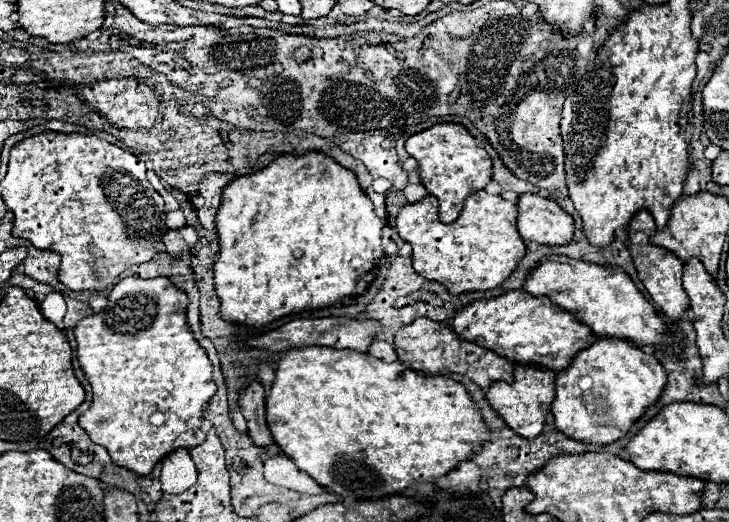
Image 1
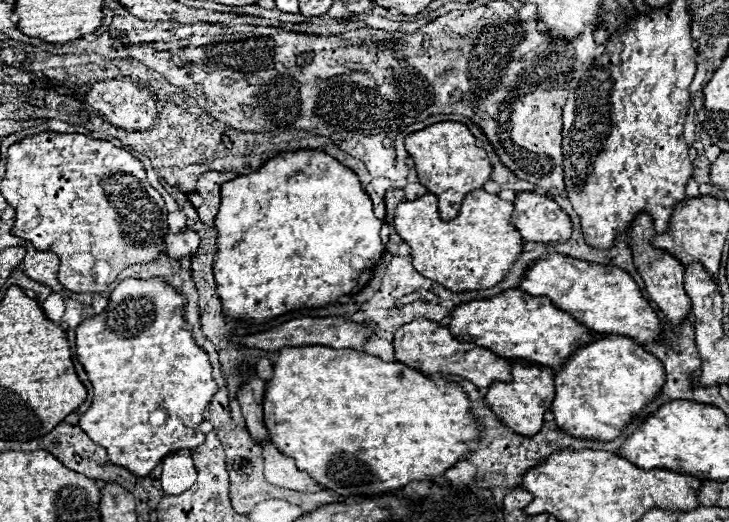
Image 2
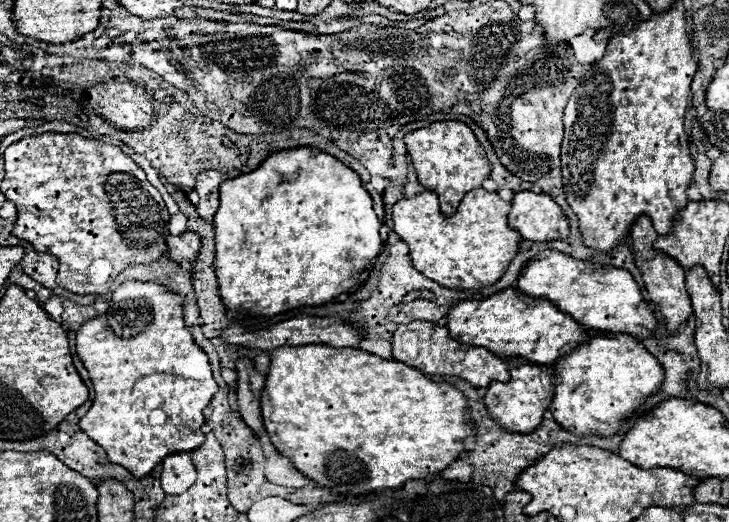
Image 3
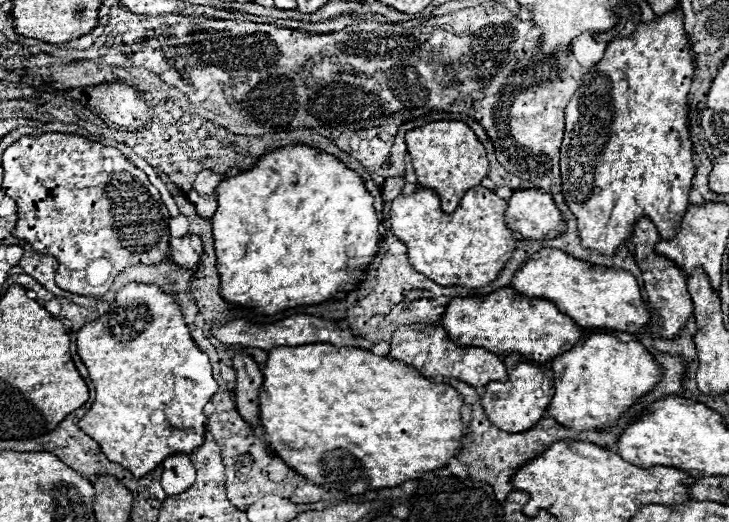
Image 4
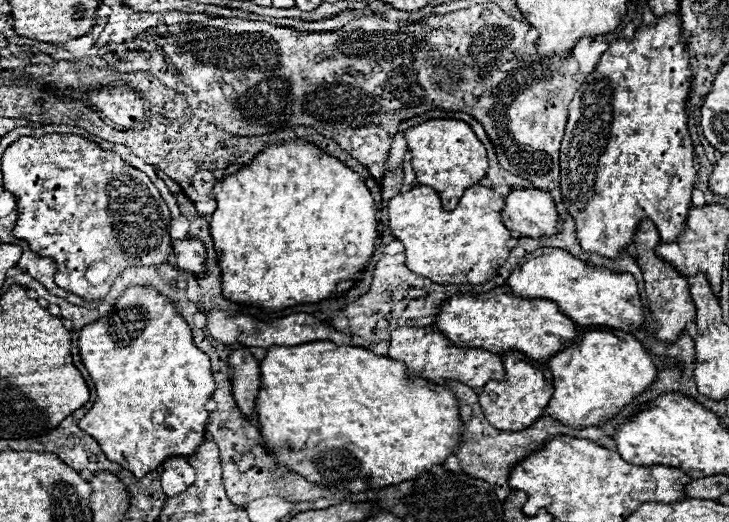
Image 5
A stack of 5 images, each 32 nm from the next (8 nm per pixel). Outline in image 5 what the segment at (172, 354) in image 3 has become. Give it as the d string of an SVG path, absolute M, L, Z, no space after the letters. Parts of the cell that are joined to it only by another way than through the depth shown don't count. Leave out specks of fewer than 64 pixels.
M128 288L108 316L80 330L78 346L82 362L96 386L96 402L78 426L98 440L108 460L128 468L136 478L144 478L164 460L172 456L190 456L198 450L210 420L210 412L206 412L204 404L212 396L216 384L210 372L210 358L194 346L190 326L178 316L168 298L160 296L154 288Z

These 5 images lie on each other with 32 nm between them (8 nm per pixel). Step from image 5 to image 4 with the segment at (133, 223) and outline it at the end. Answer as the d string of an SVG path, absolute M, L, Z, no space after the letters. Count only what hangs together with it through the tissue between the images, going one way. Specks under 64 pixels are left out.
M52 132L38 138L22 136L6 148L2 168L2 190L18 204L18 222L12 234L26 240L34 252L48 254L58 260L56 284L60 288L78 296L100 298L110 290L114 278L124 268L160 264L170 256L170 214L160 198L160 192L150 184L148 176L130 164L116 148L106 148L100 142L92 142L76 134Z

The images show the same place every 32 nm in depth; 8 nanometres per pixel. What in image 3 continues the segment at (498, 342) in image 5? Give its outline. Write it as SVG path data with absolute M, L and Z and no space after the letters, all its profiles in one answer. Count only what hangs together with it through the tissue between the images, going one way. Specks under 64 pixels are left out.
M516 288L500 290L482 300L458 300L450 306L444 326L452 340L470 346L482 346L502 358L522 356L538 364L554 364L580 342L590 338L590 332L560 312L550 300L530 298Z

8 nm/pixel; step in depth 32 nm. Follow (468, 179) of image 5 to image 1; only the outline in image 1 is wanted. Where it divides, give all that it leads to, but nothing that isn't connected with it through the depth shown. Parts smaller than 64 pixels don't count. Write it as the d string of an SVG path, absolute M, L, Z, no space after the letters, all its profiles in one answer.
M444 122L444 124L434 124L428 130L422 130L418 134L412 134L406 140L406 152L418 162L418 174L420 174L420 182L426 186L428 194L436 196L440 202L440 220L442 222L452 222L458 218L460 208L464 206L464 200L476 192L482 190L492 176L492 162L488 158L488 154L484 152L484 148L476 146L476 138L462 126L462 124L454 124L454 122Z

